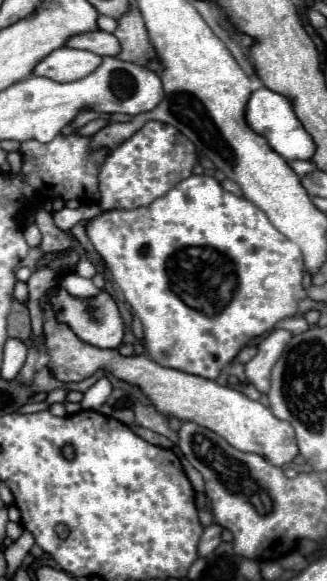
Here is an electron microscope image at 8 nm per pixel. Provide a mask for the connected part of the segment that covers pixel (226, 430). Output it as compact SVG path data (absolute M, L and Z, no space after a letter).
M54 316L44 320L44 344L50 356L48 368L52 376L60 382L80 382L96 374L98 370L106 370L114 378L138 386L146 394L150 404L156 408L156 412L164 416L174 416L182 422L196 422L198 426L204 426L222 436L230 446L234 446L240 452L260 454L274 466L284 466L292 462L294 456L298 456L294 428L288 422L274 418L270 408L250 400L234 388L220 386L214 380L206 380L202 376L164 368L144 354L122 356L118 350L94 348L78 340L78 336L68 326L60 324Z

